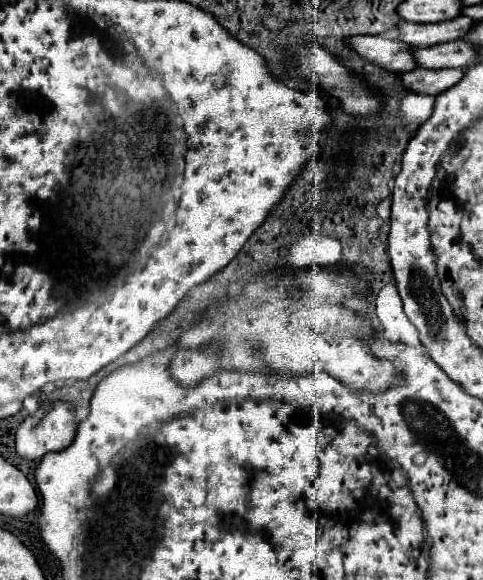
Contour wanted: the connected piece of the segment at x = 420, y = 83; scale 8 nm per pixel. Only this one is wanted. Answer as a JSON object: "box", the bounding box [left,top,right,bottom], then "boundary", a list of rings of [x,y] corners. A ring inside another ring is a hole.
{"box":[399,68,463,96],"boundary":[[[415,68],[409,72],[399,74],[403,88],[415,94],[431,94],[437,96],[439,92],[455,86],[463,78],[463,70],[449,68],[449,70],[425,70]]]}

